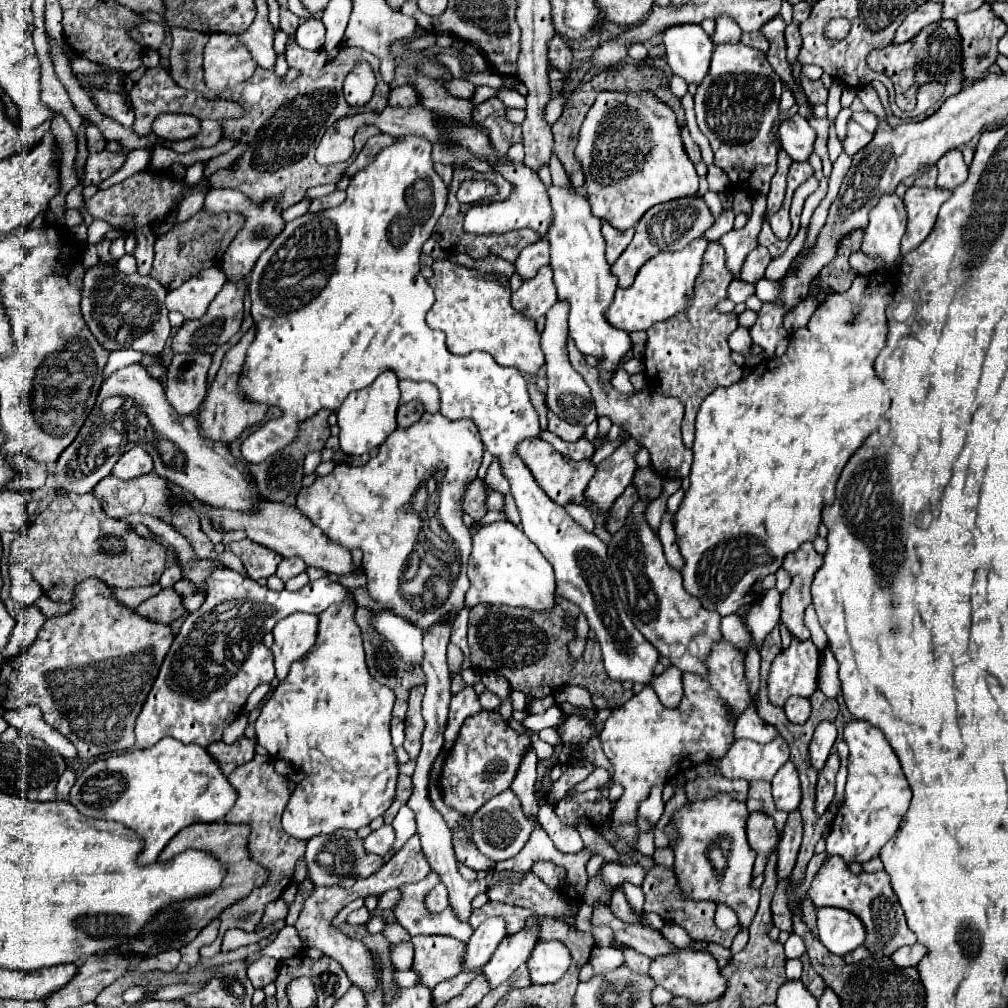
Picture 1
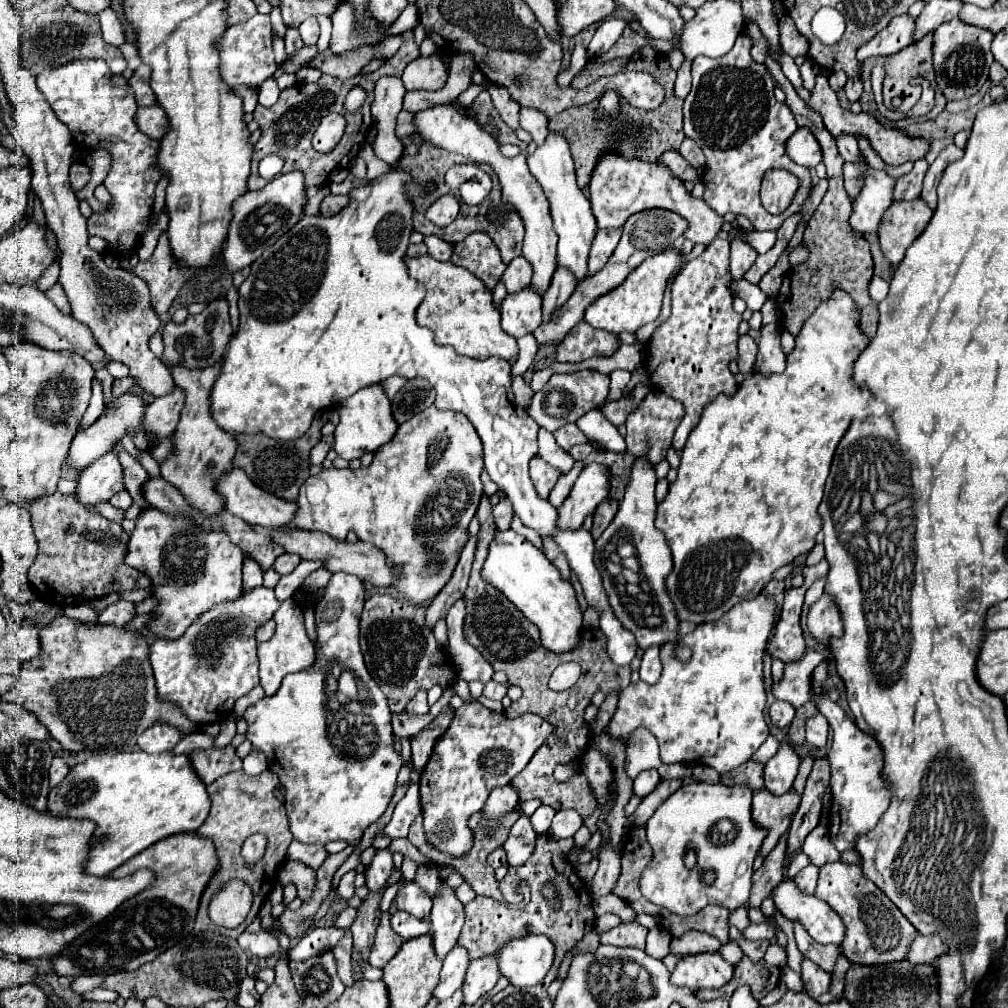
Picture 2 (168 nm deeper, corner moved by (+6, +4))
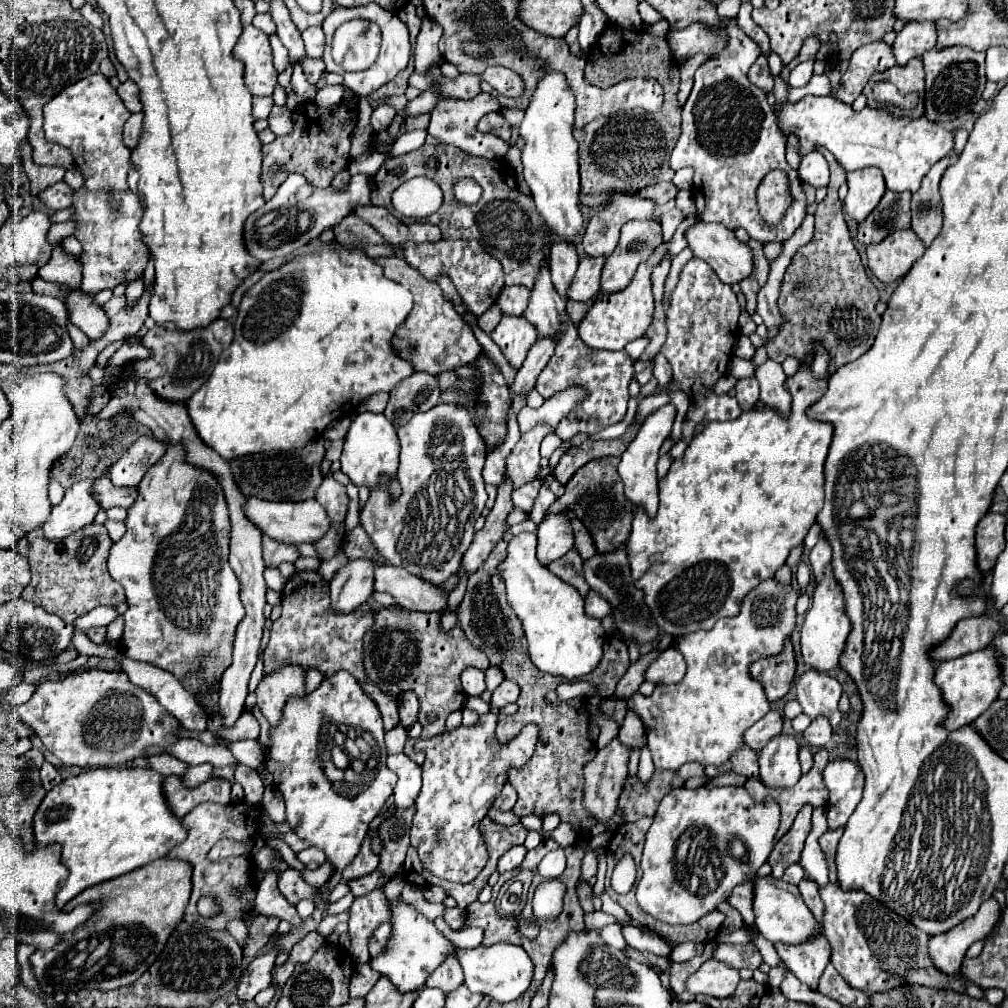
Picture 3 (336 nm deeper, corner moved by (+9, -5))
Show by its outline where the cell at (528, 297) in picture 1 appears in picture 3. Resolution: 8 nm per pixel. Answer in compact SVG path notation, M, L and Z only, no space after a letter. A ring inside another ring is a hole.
M504 315L498 327L490 333L492 341L500 347L508 363L518 369L530 347L536 343L536 327L532 327L524 317L508 317Z

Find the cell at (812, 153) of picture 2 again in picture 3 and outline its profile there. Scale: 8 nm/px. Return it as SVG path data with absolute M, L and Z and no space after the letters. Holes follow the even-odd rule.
M814 151L802 157L802 163L798 167L798 175L804 183L810 183L814 189L828 185L828 163L822 157L822 153Z

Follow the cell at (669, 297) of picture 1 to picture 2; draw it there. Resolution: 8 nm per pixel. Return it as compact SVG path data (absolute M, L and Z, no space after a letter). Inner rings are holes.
M680 236L675 240L673 246L666 248L659 254L653 254L643 264L639 264L637 270L633 270L621 286L607 292L605 296L599 296L595 302L591 302L589 308L585 310L585 320L593 328L601 328L601 330L607 330L613 334L635 332L643 324L657 320L661 314L661 306L663 306L665 286L667 286L671 274L675 270L683 268L683 264L685 264L685 256L681 253L684 241L684 236Z

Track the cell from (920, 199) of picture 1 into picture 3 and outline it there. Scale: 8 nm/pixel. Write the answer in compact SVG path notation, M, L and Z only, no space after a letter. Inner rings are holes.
M912 229L894 231L884 241L866 249L866 267L882 283L894 283L902 279L910 267L924 255L924 245Z

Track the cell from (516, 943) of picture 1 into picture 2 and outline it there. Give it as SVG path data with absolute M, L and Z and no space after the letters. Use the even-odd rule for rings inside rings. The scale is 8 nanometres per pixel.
M495 954L471 960L465 982L463 982L463 1002L475 1004L483 994L491 992L499 980L499 964L495 964Z

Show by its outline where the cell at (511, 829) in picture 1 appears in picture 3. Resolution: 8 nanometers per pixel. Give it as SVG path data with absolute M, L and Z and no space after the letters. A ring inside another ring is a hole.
M508 783L508 785L504 785L504 789L500 791L500 795L496 797L494 807L500 809L500 811L510 811L510 809L514 807L514 803L516 803L516 791L514 791L512 785Z

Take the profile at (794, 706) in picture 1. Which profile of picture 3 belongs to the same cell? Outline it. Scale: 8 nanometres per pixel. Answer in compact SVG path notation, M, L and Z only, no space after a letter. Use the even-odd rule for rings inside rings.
M778 711L766 713L760 721L756 721L746 733L744 733L744 743L746 747L758 751L762 749L772 737L782 733L782 715Z

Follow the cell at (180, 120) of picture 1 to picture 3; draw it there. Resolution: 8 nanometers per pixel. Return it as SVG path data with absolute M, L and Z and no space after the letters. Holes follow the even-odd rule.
M136 113L136 115L130 115L130 119L124 123L124 145L128 145L130 149L134 149L138 145L138 139L140 139L140 131L142 131L142 119L144 115L142 113Z

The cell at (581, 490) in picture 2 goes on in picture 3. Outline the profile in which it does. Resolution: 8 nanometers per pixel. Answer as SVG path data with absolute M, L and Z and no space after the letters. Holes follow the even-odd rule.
M564 513L548 515L540 525L538 525L538 549L536 557L544 565L564 557L572 547L574 547L574 535L572 527L568 523L568 517Z

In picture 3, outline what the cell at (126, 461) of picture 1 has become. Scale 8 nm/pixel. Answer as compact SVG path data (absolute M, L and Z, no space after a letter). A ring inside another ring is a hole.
M84 479L74 483L64 499L52 507L50 519L44 523L42 533L46 539L62 539L72 535L74 531L82 529L84 525L92 523L100 505L92 497L92 483L94 479Z

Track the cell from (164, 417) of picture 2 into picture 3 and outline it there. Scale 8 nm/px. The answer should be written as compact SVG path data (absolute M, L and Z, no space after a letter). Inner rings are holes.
M152 435L138 437L134 445L124 453L108 471L108 479L116 487L136 487L144 473L164 455L166 443Z

